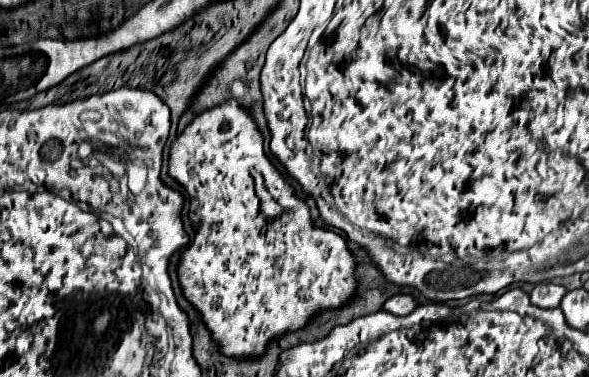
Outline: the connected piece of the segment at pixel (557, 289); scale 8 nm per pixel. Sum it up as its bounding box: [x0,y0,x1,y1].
[531,283,567,309]

